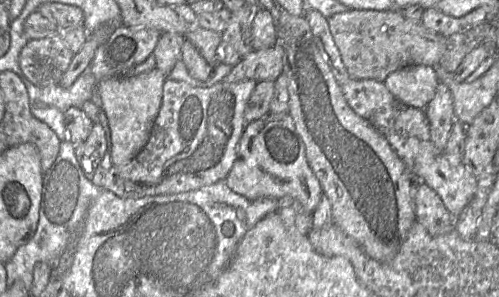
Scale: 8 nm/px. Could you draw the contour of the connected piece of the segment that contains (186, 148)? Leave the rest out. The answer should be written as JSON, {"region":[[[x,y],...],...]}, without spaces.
{"region":[[[166,78],[162,102],[146,145],[128,162],[111,166],[100,188],[124,199],[178,194],[210,185],[227,176],[237,156],[244,129],[244,111],[256,85],[255,80],[217,82],[210,87],[192,87],[185,82]]]}

